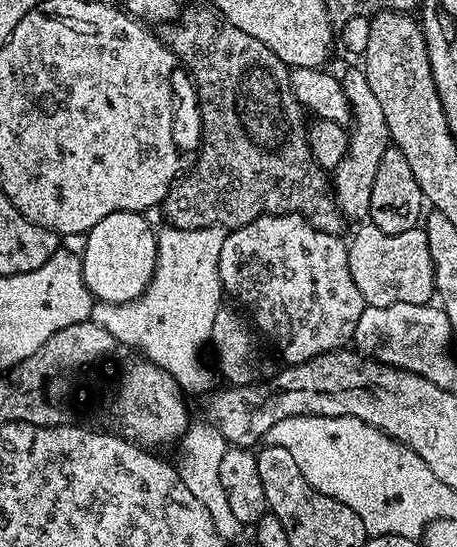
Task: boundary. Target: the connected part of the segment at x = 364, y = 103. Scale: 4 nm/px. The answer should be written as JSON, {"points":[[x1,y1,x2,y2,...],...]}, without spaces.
{"points":[[355,66,349,69,347,73,342,74,341,81,351,103,353,127,349,132,347,157,333,170,333,194,340,211,348,221,363,222,368,219,371,211,373,178,377,178,377,166,381,162,381,154,385,154,385,150,391,144,391,135,389,126,385,126,385,113,369,87,367,75,362,67]]}

